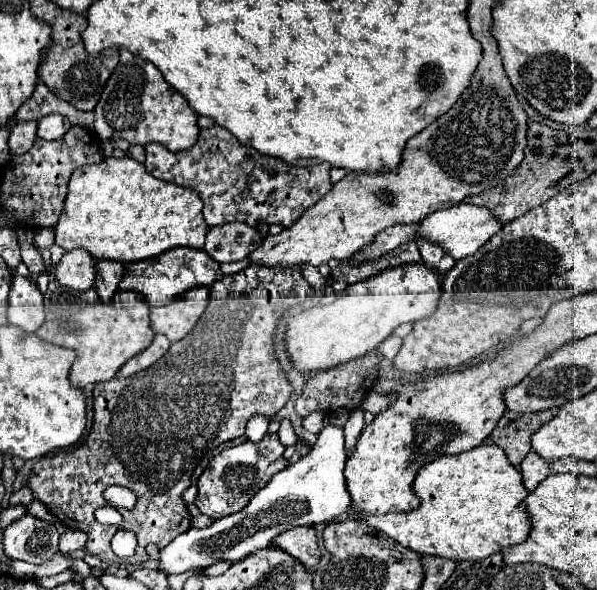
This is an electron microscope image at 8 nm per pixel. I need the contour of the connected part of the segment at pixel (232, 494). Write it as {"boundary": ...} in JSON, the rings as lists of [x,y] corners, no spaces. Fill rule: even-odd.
{"boundary":[[[267,434],[257,444],[247,440],[235,448],[223,450],[219,456],[215,456],[209,462],[209,468],[201,474],[197,482],[199,494],[195,506],[201,510],[201,514],[207,514],[211,520],[219,520],[221,516],[239,512],[271,480],[273,474],[281,472],[287,466],[283,452],[285,448],[281,446],[277,434]]]}

